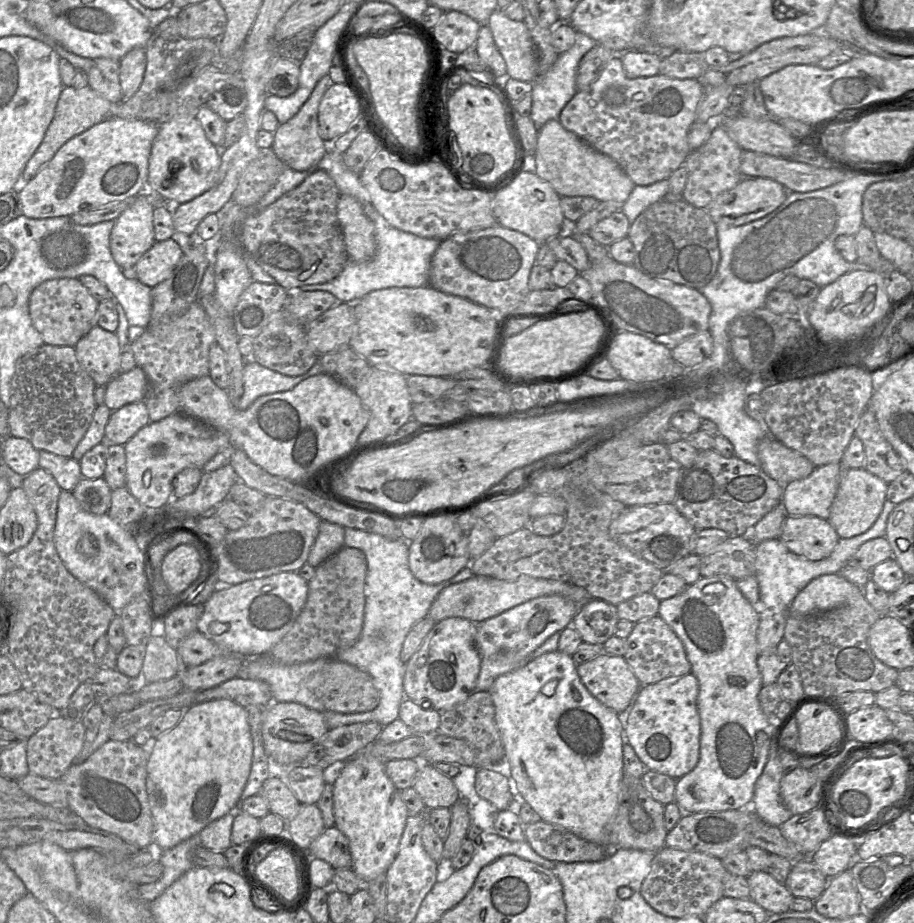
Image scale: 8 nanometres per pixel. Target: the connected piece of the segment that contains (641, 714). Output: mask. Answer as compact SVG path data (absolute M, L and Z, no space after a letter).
M691 672L642 685L627 717L625 742L630 744L647 770L679 779L694 769L700 752L699 682Z

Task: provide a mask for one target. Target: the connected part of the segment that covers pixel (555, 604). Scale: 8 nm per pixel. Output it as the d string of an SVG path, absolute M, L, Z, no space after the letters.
M545 595L518 604L477 624L475 645L482 657L501 652L532 653L552 634L572 625L581 605L561 595Z

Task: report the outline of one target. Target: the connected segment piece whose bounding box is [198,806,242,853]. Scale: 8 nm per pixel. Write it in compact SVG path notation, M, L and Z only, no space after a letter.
M234 806L228 813L203 828L198 833L201 845L211 851L224 853L224 851L232 845L232 823L234 817L240 812L242 812L241 809L237 809L236 806Z

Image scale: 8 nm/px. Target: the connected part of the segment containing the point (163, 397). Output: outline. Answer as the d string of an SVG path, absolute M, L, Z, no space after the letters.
M199 301L193 303L182 315L168 323L149 323L144 332L129 348L137 367L140 367L148 380L145 403L149 423L158 422L180 410L179 390L188 381L209 375L209 349L216 342L213 326Z

